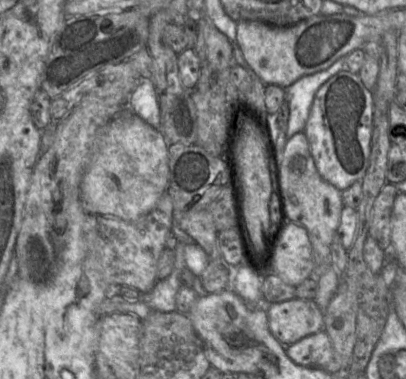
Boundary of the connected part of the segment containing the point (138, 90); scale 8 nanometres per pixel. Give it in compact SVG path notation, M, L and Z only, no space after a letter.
M141 78L128 98L132 111L152 127L160 128L160 107L155 86L148 78Z

